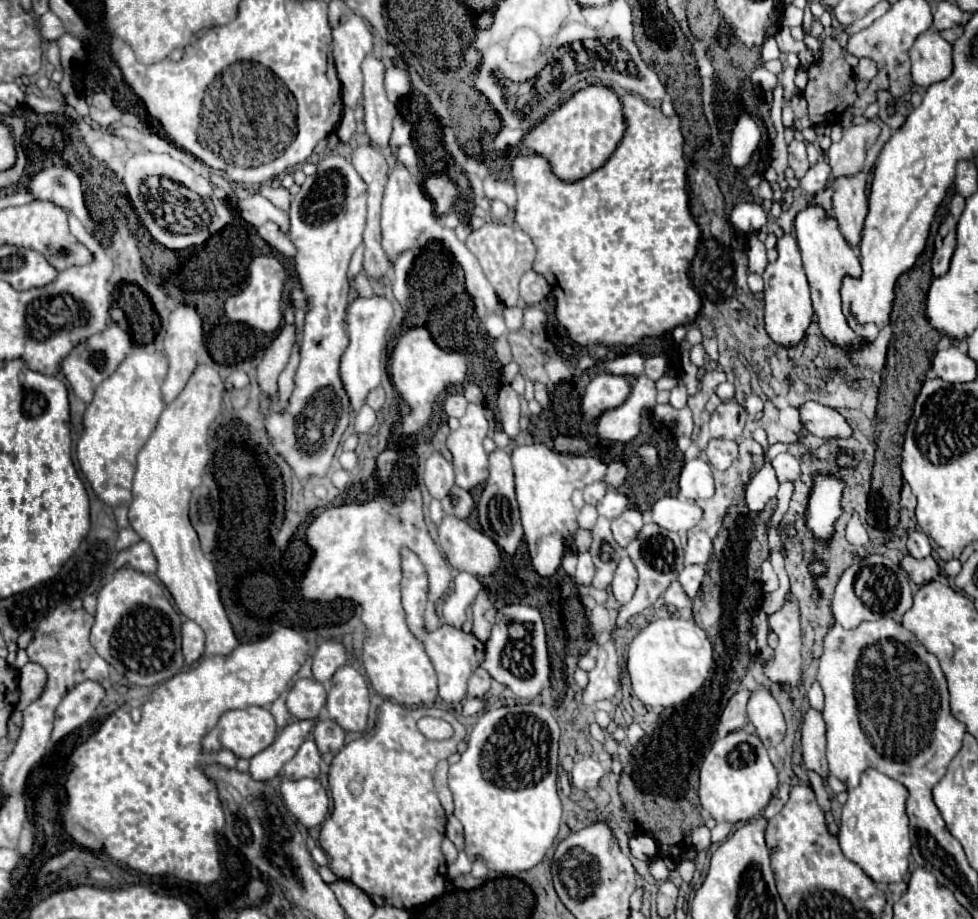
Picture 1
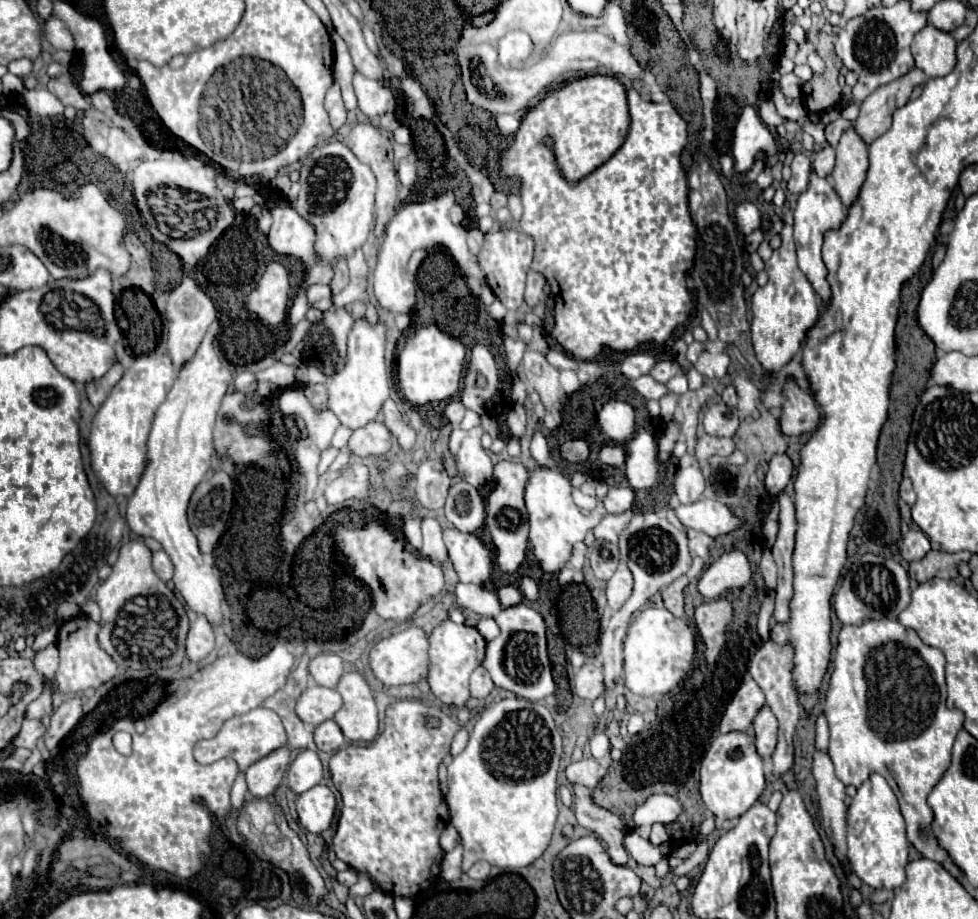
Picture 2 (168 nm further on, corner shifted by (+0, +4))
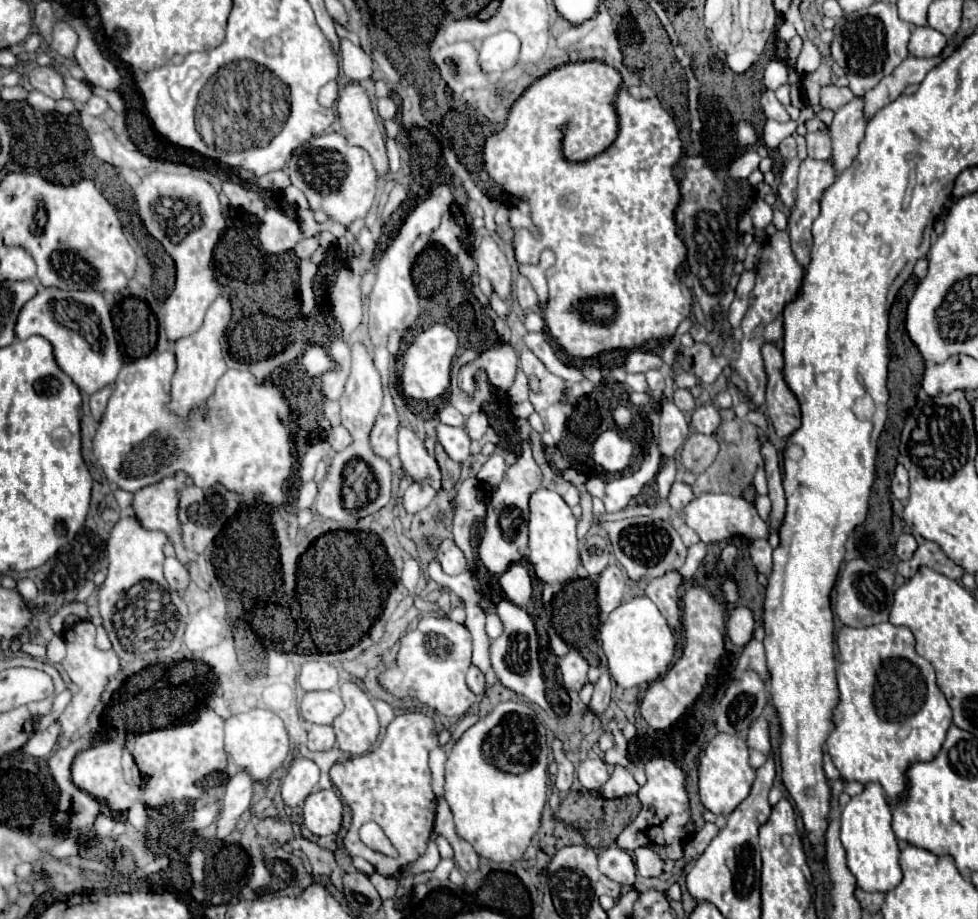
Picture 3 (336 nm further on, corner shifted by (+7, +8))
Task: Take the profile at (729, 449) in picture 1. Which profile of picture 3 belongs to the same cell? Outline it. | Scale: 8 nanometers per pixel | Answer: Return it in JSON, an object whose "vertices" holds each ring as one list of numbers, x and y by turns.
{"vertices":[[693,433,687,437,679,463,683,469,699,475,703,473,717,457,719,453,719,443,713,435,703,435,703,433]]}

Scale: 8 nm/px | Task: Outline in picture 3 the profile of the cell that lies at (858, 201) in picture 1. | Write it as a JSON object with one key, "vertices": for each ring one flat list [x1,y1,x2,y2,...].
{"vertices":[[853,97,847,105,835,111,835,119,829,127,833,139,833,163,837,171,851,165,857,145,863,141,867,119,863,115,863,97]]}

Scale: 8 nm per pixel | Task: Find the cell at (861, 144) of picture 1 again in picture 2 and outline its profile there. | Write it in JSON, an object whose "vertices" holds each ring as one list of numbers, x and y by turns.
{"vertices":[[914,69,910,71,910,75,904,75,894,83,882,85,878,91,874,91,862,101,860,115,854,121,854,129,866,145,870,145,874,139,878,139,878,135,884,135,890,129,892,113,898,107,904,107,910,99,912,89,916,85,922,85,924,81,926,81,926,75]]}

